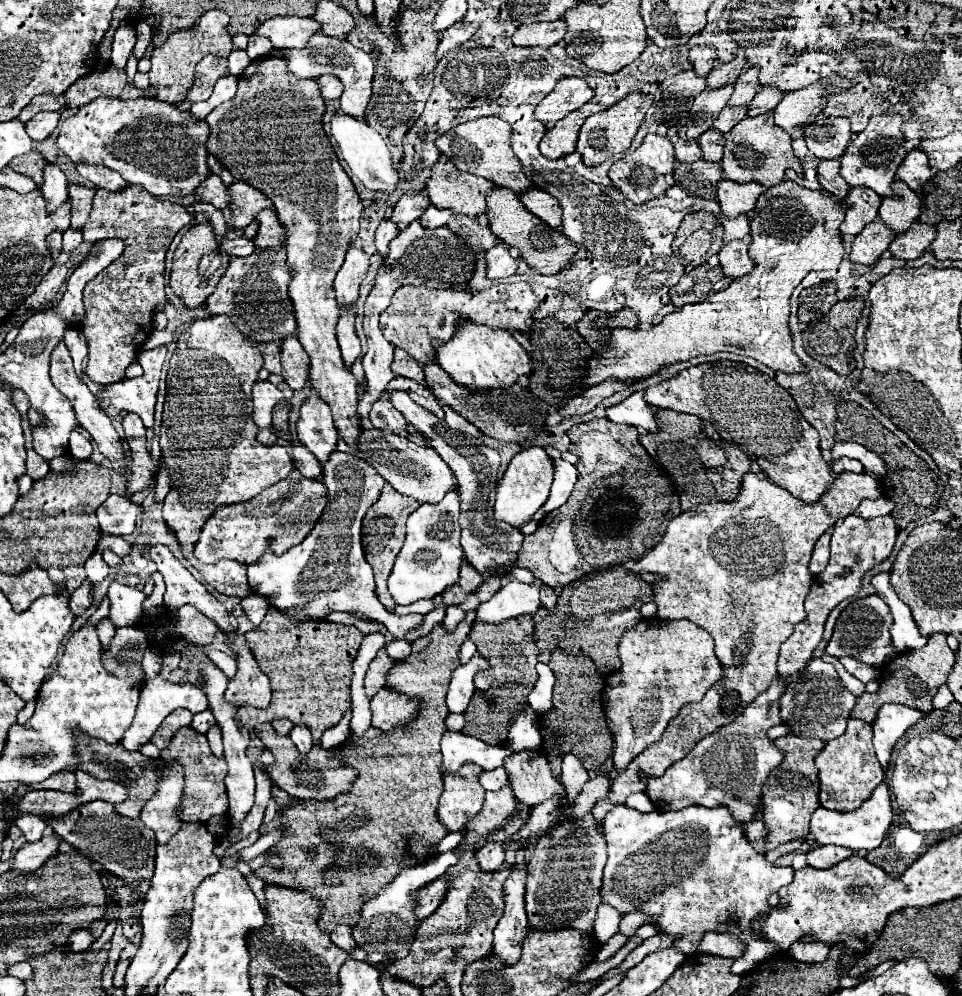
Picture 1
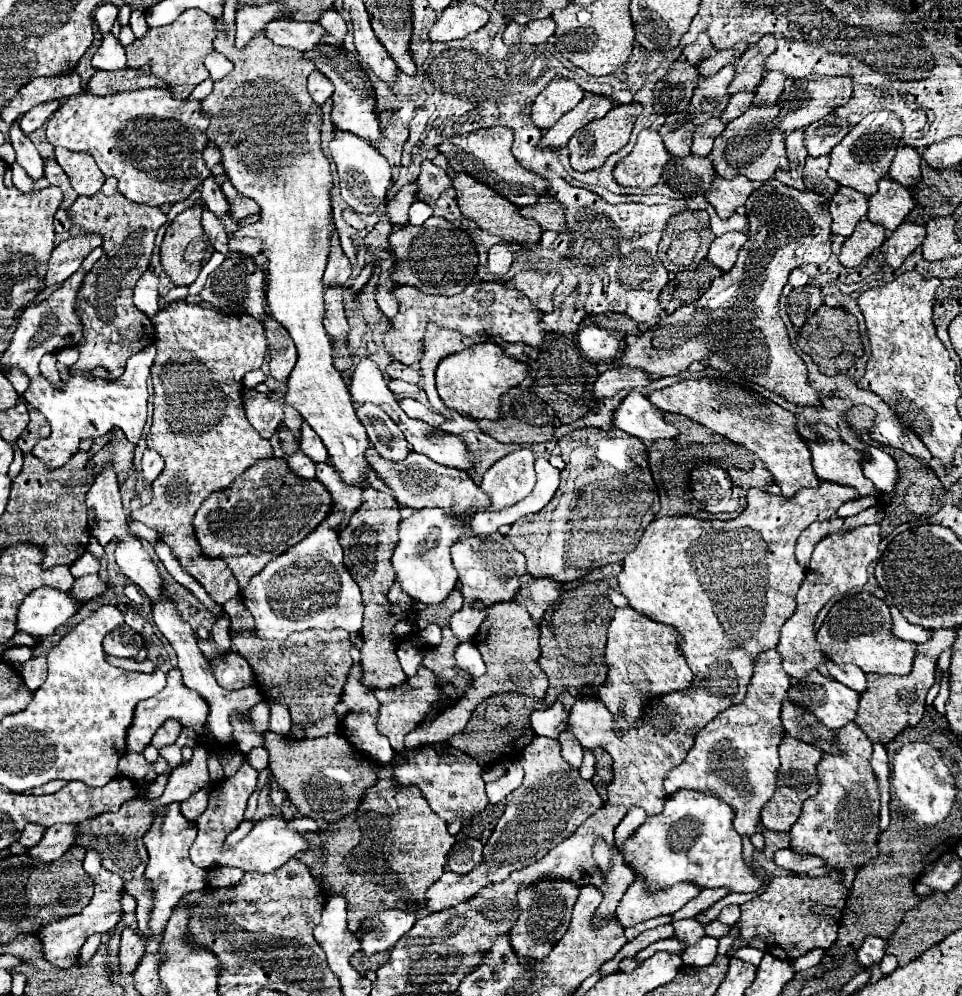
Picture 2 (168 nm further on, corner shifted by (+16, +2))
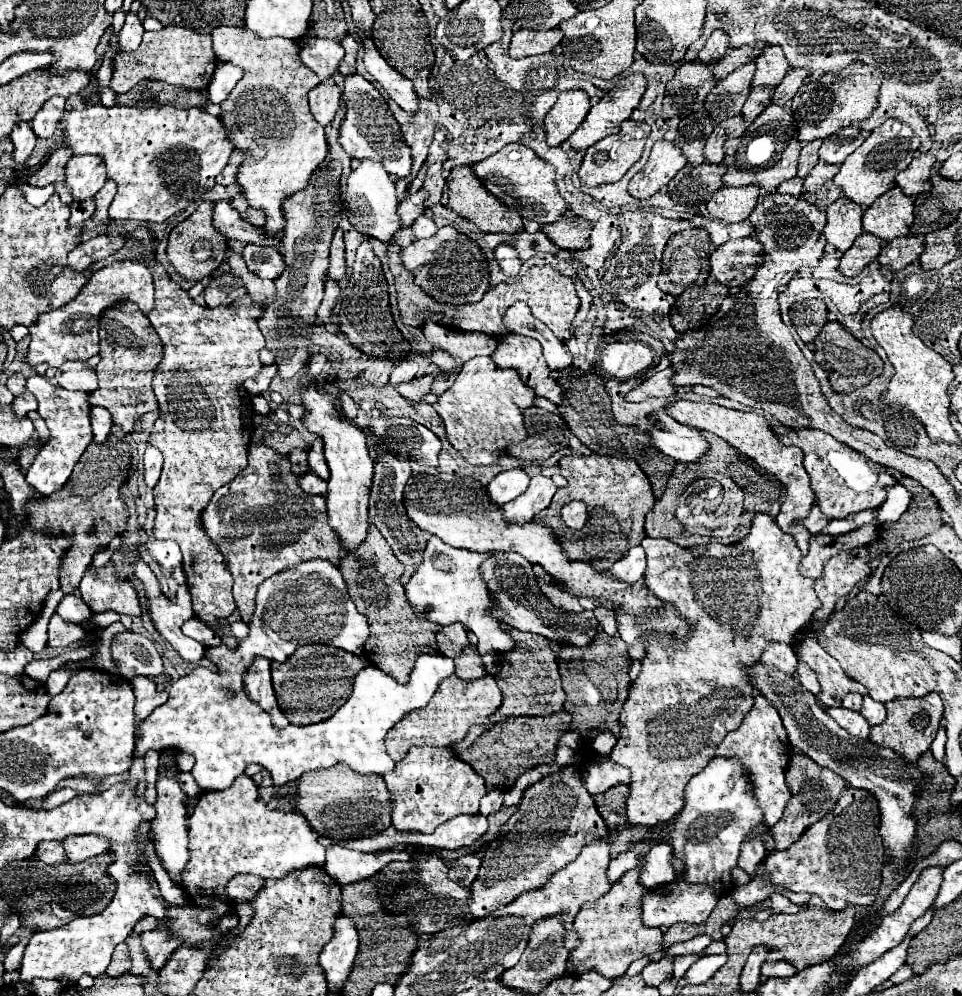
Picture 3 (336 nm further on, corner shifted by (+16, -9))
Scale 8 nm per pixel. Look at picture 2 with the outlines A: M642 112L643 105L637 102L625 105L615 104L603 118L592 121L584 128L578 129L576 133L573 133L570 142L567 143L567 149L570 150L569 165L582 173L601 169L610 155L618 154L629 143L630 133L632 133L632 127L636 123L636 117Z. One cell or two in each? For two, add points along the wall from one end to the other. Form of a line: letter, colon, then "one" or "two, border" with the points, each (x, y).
A: one

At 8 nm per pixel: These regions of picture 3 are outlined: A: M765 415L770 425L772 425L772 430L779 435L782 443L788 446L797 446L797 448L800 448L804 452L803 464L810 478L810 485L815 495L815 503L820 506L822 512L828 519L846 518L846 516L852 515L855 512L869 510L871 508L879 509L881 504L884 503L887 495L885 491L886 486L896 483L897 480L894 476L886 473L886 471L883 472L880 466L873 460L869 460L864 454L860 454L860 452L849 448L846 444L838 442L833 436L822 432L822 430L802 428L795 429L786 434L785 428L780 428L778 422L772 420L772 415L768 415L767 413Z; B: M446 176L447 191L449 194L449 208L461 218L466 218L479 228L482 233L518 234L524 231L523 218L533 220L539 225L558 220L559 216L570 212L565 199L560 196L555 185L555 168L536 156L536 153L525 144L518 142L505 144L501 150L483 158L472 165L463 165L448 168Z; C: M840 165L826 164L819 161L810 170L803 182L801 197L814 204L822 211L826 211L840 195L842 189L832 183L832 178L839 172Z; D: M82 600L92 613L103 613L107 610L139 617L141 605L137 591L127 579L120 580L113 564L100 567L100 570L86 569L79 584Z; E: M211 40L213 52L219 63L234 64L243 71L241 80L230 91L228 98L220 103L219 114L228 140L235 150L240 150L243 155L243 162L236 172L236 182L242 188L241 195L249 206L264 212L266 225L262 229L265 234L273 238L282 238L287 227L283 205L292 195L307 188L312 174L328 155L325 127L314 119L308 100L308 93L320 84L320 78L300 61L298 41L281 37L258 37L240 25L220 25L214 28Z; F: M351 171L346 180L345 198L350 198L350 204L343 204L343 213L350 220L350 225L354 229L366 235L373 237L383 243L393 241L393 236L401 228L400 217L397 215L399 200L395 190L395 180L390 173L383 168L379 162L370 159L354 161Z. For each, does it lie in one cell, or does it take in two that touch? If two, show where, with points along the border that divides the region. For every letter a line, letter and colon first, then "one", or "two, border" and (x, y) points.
A: one
B: two, border (471, 165), (471, 170), (476, 178), (497, 199), (513, 209), (522, 218)
C: one
D: one
E: one
F: one

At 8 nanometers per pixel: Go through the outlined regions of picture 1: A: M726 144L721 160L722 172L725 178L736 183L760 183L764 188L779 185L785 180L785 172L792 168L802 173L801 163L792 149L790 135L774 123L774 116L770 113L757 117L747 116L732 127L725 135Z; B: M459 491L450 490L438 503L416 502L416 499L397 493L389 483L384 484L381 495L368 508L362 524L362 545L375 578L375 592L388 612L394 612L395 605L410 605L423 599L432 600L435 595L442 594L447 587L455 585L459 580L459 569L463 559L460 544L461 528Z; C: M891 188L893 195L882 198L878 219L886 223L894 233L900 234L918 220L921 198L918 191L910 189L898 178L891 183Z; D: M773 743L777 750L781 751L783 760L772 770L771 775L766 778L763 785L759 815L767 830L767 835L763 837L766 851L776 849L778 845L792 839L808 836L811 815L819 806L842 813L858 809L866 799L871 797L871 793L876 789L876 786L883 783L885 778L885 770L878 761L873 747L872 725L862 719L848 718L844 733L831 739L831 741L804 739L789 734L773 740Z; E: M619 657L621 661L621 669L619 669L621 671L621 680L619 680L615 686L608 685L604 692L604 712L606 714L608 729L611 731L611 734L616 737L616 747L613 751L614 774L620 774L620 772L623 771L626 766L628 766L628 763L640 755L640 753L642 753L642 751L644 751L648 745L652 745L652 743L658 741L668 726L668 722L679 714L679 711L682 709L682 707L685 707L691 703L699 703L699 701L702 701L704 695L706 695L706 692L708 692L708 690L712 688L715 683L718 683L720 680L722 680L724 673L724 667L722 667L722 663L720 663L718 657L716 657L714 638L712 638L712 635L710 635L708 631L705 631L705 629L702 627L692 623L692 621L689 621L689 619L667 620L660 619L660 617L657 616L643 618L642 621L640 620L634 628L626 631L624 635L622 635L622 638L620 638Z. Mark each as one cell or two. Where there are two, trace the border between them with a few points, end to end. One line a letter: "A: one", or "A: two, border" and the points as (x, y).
A: one
B: two, border (421, 504), (406, 519), (403, 543), (386, 579), (387, 590), (395, 604)
C: one
D: two, border (825, 742), (814, 757), (814, 764), (818, 771), (818, 800), (821, 805)
E: one

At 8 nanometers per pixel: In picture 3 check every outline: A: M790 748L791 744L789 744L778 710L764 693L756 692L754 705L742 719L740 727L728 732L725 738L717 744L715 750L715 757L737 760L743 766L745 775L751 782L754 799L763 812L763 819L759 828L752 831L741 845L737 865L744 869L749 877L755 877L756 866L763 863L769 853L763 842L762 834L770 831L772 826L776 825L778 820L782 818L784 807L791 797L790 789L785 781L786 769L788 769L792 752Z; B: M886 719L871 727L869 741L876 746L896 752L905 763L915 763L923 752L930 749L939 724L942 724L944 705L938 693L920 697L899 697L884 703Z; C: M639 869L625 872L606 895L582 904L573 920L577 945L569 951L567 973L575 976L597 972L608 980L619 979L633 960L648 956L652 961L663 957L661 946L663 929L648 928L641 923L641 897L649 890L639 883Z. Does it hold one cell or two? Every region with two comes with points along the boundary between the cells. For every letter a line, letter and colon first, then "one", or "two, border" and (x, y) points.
A: one
B: one
C: one

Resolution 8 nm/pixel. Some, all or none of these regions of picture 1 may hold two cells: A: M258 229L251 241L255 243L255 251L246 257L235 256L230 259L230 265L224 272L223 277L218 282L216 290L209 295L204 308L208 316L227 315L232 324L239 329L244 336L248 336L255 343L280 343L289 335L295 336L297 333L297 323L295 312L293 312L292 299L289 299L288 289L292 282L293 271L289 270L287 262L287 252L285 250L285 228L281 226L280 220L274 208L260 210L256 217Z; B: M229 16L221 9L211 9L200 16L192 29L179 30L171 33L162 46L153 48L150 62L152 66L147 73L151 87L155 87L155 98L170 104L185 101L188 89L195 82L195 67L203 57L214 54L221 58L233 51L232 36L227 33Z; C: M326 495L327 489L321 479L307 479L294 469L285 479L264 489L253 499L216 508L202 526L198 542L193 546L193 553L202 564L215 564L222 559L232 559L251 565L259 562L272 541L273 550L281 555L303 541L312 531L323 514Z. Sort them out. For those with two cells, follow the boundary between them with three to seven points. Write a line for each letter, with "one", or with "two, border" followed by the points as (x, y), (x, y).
A: one
B: one
C: one

